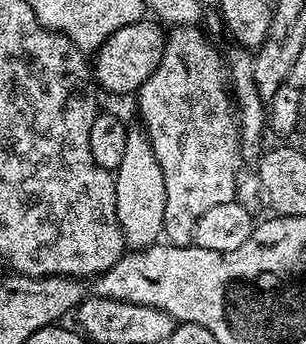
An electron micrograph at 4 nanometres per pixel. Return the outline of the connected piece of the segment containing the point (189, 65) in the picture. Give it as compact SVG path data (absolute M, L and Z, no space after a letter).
M197 26L170 27L159 66L135 93L137 112L141 115L139 124L155 150L159 170L163 170L163 186L167 190L167 206L163 206L163 236L168 243L179 248L193 244L195 226L211 206L223 206L223 202L237 199L237 173L243 168L241 156L237 153L237 124L233 121L233 108L225 89L221 56L209 45L201 30Z

